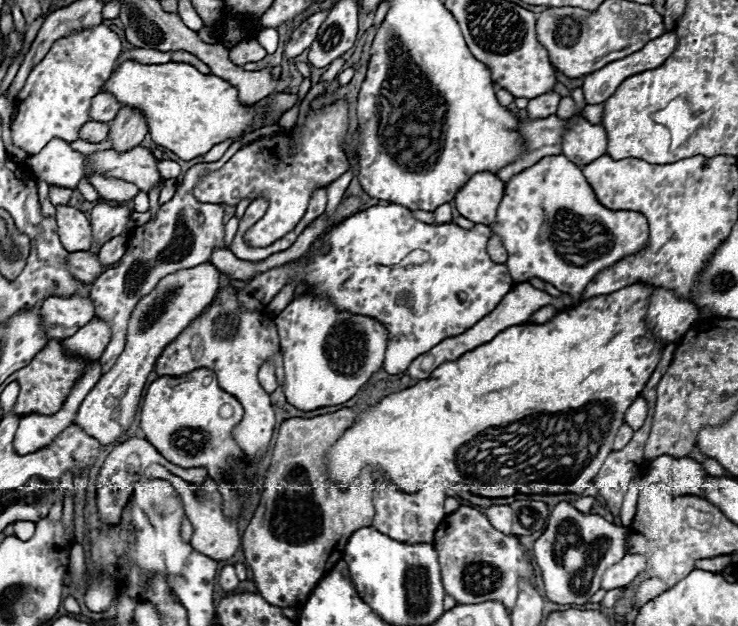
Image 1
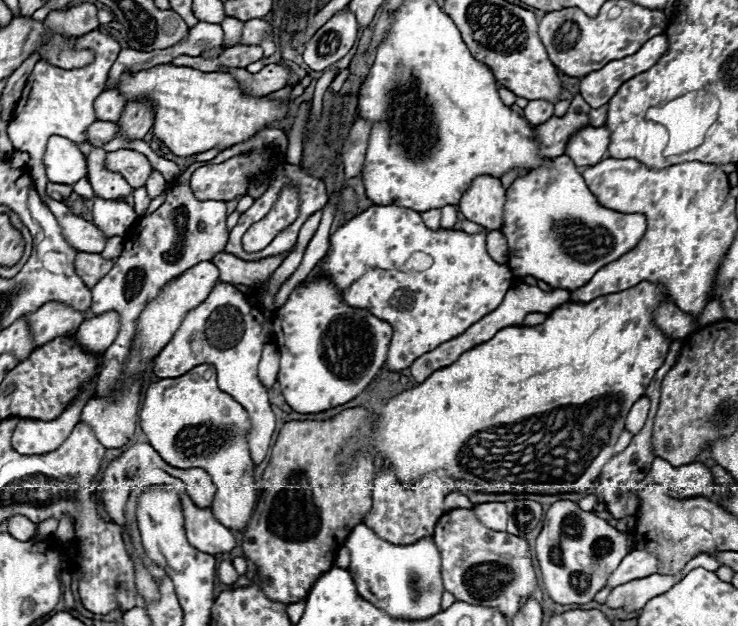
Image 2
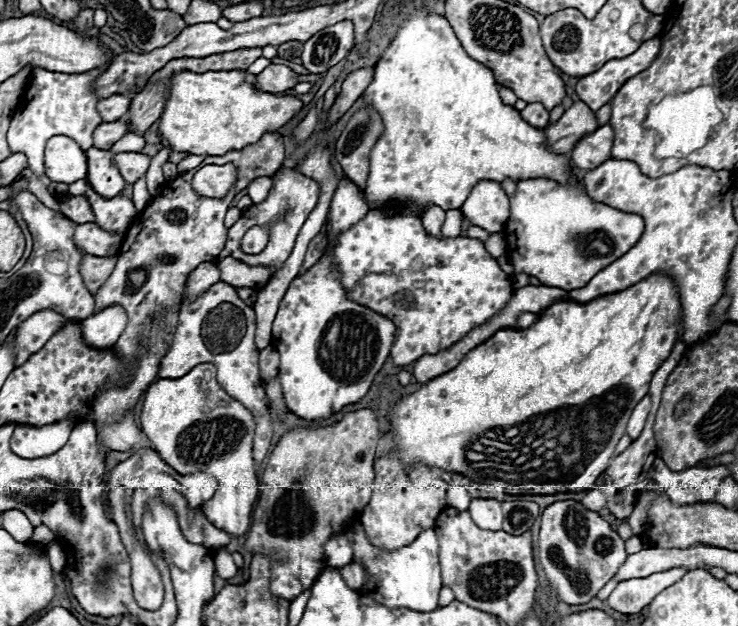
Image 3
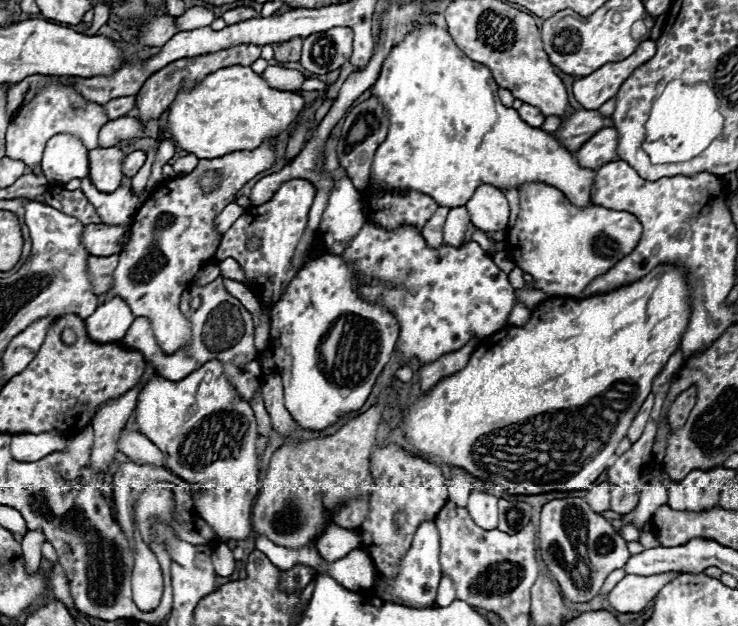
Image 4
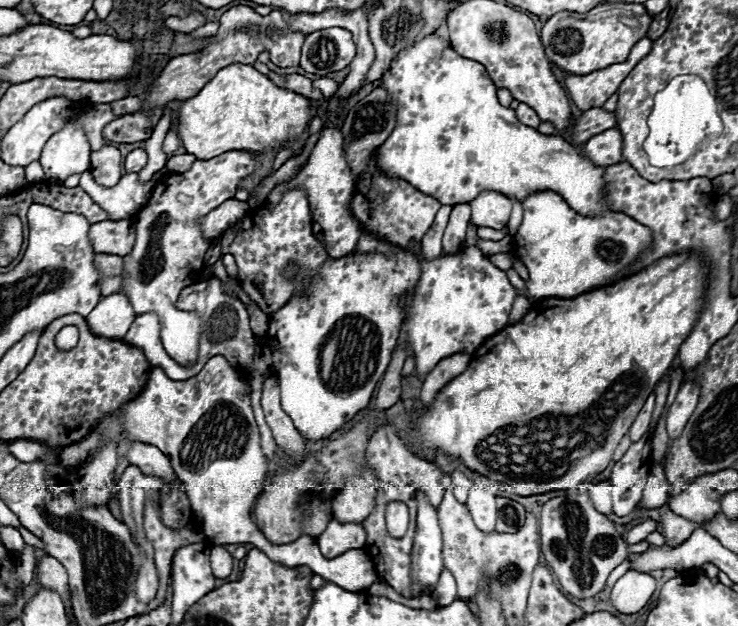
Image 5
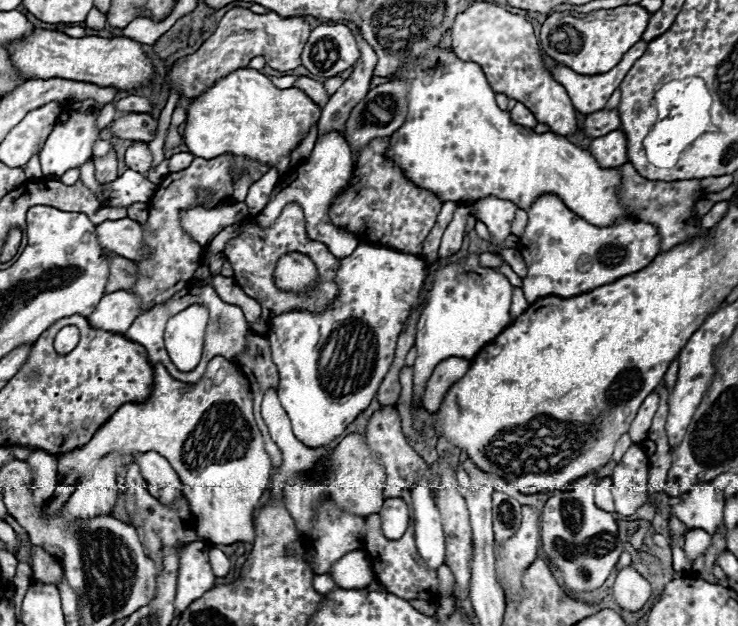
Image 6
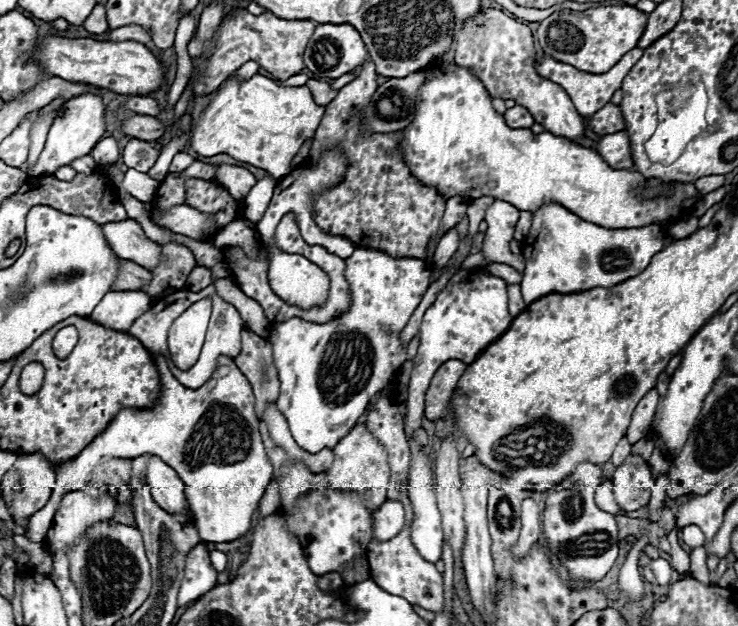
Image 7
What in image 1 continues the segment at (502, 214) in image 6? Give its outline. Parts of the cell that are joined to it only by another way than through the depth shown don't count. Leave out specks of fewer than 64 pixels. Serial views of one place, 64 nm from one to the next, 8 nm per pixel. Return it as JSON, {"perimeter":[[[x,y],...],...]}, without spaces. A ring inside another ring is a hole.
{"perimeter":[[[478,172],[464,184],[454,202],[460,216],[472,220],[474,224],[492,226],[496,222],[496,212],[502,196],[504,182],[496,174]]]}

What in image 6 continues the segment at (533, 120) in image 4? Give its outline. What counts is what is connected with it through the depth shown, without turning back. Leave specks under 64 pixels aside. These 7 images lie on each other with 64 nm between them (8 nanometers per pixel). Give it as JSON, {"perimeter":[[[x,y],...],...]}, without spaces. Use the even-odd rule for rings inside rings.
{"perimeter":[[[516,104],[512,110],[510,110],[510,118],[514,124],[520,124],[520,126],[526,126],[526,128],[534,128],[538,122],[534,118],[534,114],[524,106],[524,104]]]}

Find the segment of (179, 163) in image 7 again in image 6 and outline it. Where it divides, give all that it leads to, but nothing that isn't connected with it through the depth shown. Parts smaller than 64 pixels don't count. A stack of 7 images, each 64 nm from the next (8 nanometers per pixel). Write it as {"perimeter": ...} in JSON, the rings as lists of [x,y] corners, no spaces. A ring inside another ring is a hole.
{"perimeter":[[[188,152],[174,154],[174,156],[170,158],[170,170],[172,170],[172,172],[180,172],[180,170],[184,170],[192,160],[194,160],[194,156],[188,154]]]}

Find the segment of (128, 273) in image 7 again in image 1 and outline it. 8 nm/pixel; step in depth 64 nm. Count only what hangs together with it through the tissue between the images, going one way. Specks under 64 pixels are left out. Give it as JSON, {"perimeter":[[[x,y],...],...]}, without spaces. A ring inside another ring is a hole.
{"perimeter":[[[70,252],[68,264],[70,264],[70,274],[86,284],[92,284],[108,268],[98,260],[96,254],[90,252]]]}

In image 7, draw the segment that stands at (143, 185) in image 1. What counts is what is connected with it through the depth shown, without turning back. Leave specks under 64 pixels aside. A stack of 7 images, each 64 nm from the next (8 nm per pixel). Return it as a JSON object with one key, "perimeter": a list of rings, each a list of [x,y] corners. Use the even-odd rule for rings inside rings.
{"perimeter":[[[132,138],[124,152],[122,152],[122,160],[128,168],[138,168],[140,172],[148,172],[156,158],[158,158],[158,148],[154,146],[154,142],[148,142],[148,140],[138,140],[138,138]]]}

